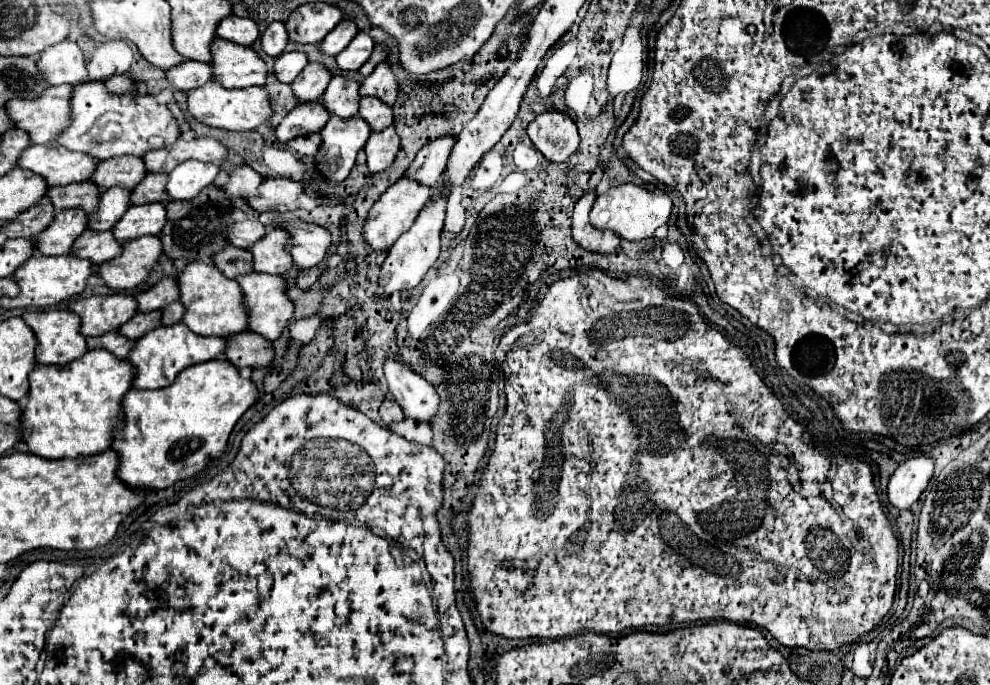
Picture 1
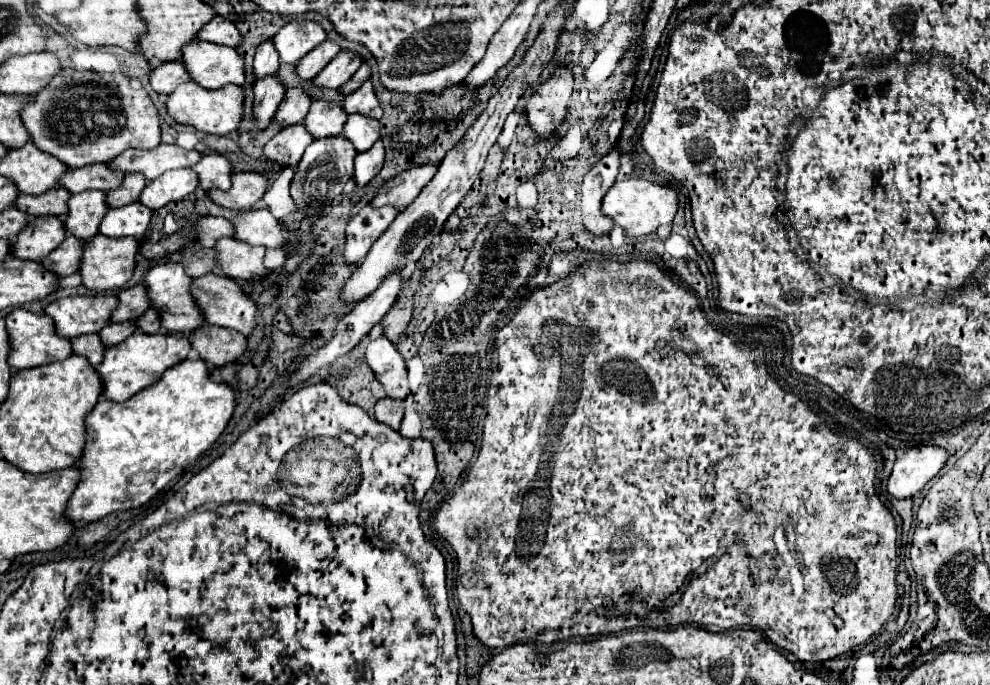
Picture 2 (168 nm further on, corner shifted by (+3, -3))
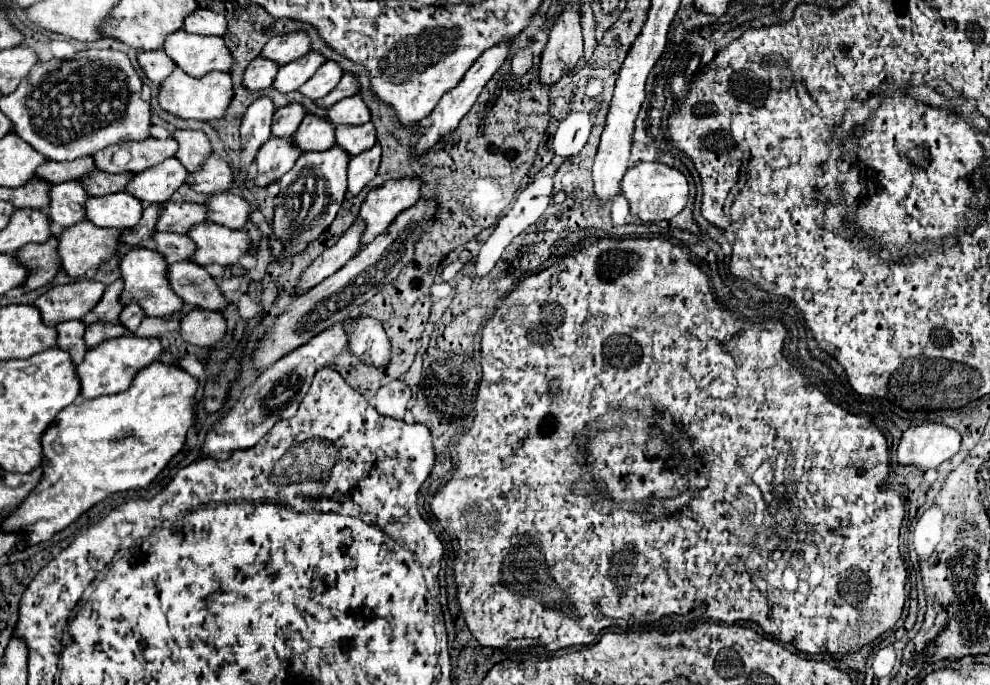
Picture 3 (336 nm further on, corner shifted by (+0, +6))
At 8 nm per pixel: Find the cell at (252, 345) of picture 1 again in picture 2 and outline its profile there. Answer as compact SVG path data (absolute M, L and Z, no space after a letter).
M204 323L202 327L192 331L190 345L200 355L200 359L212 363L214 367L220 367L238 359L246 351L246 337L236 331Z

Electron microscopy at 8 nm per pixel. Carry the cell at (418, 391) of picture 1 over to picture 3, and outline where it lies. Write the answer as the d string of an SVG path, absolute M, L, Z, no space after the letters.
M363 316L357 322L349 320L347 322L347 332L349 326L355 326L349 338L349 350L357 354L363 362L385 368L391 360L391 340L385 334L383 326L379 320Z

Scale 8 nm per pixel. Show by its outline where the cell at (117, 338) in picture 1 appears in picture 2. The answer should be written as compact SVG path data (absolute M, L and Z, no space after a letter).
M98 335L72 337L70 345L72 345L72 353L86 357L92 367L96 367L104 359L104 345L102 345Z

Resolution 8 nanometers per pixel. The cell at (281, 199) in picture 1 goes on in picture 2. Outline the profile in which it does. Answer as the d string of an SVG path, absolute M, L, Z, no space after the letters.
M234 171L230 177L232 177L232 187L228 191L208 189L206 195L212 203L238 213L252 209L268 189L266 177L254 171Z

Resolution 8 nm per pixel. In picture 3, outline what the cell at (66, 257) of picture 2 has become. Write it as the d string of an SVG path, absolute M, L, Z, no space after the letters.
M51 236L45 244L27 244L15 256L25 264L31 264L31 280L27 280L25 290L33 290L49 284L61 270L61 258L57 252L57 238Z

